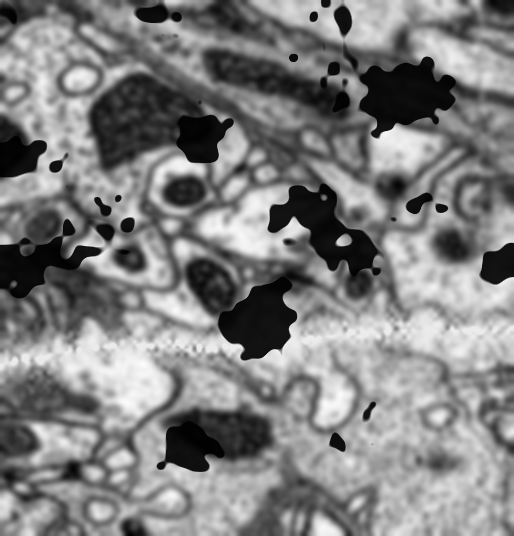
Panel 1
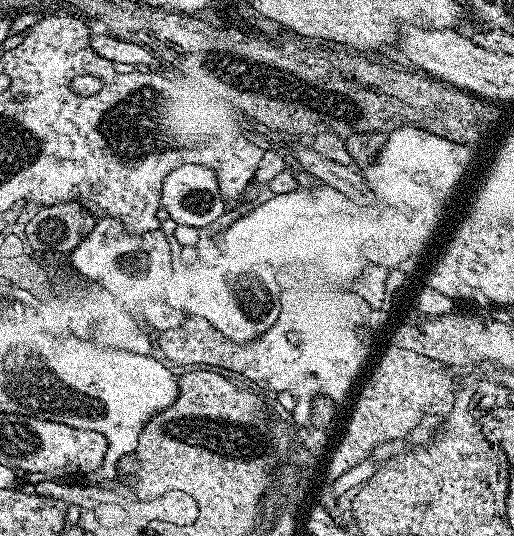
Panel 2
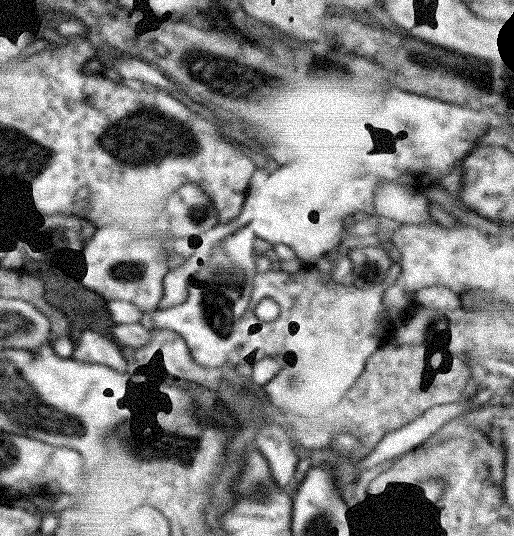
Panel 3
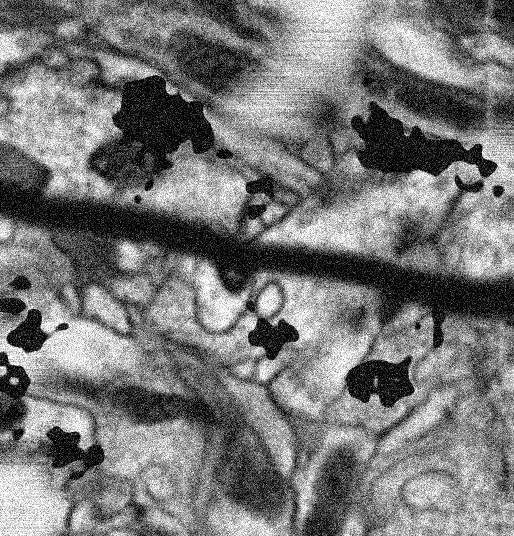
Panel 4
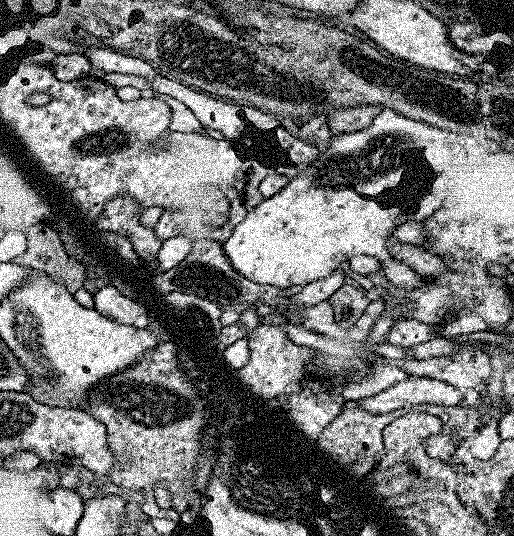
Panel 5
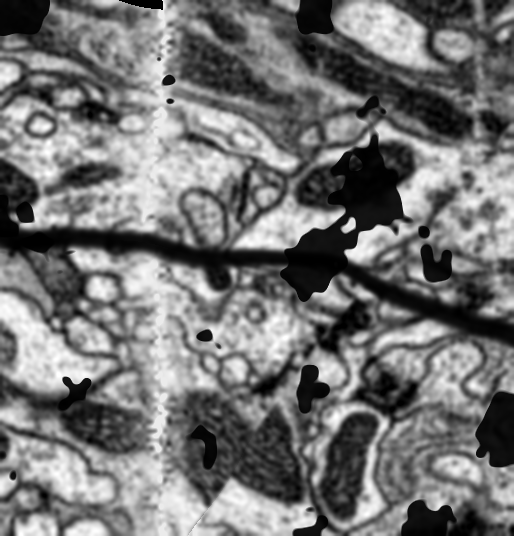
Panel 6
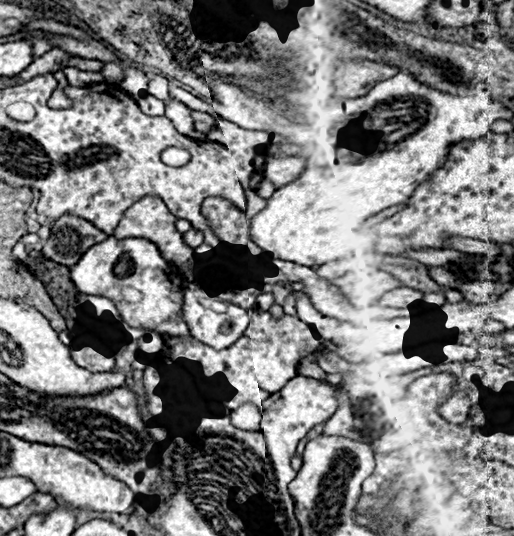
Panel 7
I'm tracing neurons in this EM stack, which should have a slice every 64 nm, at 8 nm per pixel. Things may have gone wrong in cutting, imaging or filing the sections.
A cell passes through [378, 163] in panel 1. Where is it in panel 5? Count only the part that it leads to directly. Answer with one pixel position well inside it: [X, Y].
[323, 215]

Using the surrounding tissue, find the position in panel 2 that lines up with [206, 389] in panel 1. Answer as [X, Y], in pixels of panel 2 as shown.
[218, 395]

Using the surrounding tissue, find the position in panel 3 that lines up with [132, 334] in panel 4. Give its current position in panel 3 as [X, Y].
[124, 370]

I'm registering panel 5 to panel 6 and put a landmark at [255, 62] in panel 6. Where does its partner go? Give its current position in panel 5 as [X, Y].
[264, 52]

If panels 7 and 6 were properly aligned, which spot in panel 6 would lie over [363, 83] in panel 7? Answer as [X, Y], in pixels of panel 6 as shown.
[352, 126]

